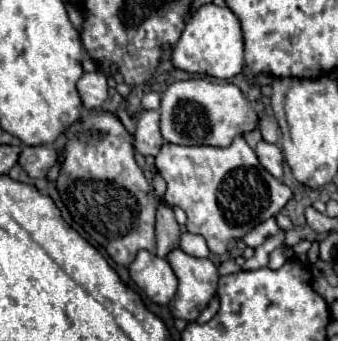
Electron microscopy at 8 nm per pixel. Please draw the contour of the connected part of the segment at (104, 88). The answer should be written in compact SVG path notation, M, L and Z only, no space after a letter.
M100 71L84 73L78 81L78 93L86 109L100 109L100 105L108 97L108 85L106 77L100 75Z

